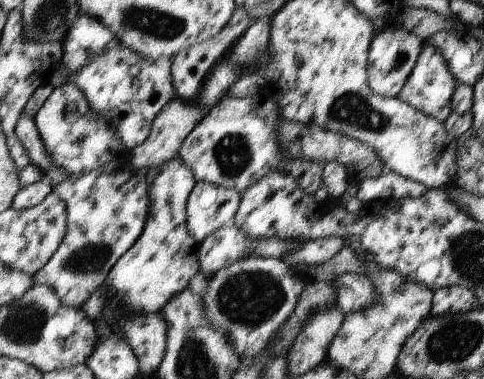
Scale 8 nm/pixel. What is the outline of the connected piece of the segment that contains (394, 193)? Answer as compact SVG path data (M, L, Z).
M384 166L379 177L368 178L359 184L355 198L367 205L379 200L419 199L427 190L423 183L401 177Z

